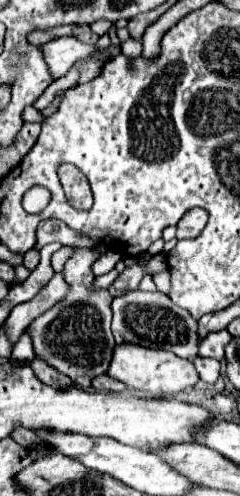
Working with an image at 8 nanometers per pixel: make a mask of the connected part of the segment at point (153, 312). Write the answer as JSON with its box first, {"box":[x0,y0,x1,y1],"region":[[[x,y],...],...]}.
{"box":[112,290,198,358],"region":[[[132,290],[112,300],[112,332],[116,342],[132,342],[142,344],[148,348],[176,348],[176,356],[190,358],[198,354],[198,320],[192,318],[192,314],[180,306],[176,306],[166,294],[162,292],[142,292]]]}

